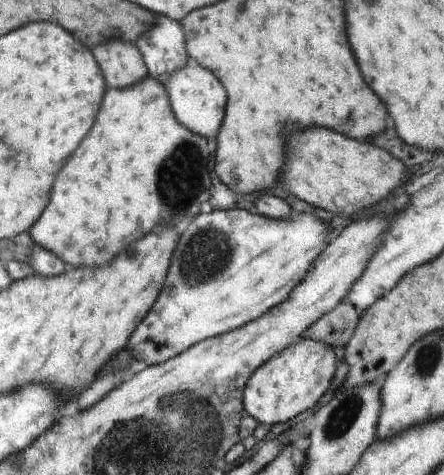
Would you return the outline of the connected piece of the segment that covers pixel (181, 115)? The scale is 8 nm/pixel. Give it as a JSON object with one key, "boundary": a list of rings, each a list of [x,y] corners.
{"boundary":[[[191,58],[185,67],[181,67],[181,71],[175,71],[163,84],[167,87],[171,109],[177,121],[205,139],[217,139],[227,107],[227,93],[217,77]]]}

